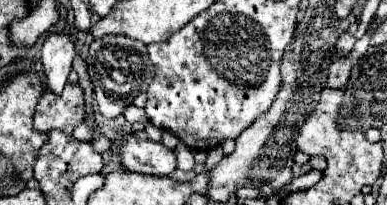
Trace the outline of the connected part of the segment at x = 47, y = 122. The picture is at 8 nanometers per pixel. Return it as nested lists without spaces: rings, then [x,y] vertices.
[[[67,83],[61,95],[53,91],[45,91],[37,103],[33,127],[41,133],[49,133],[53,129],[61,129],[65,133],[73,133],[73,129],[83,121],[85,99],[79,83]]]

